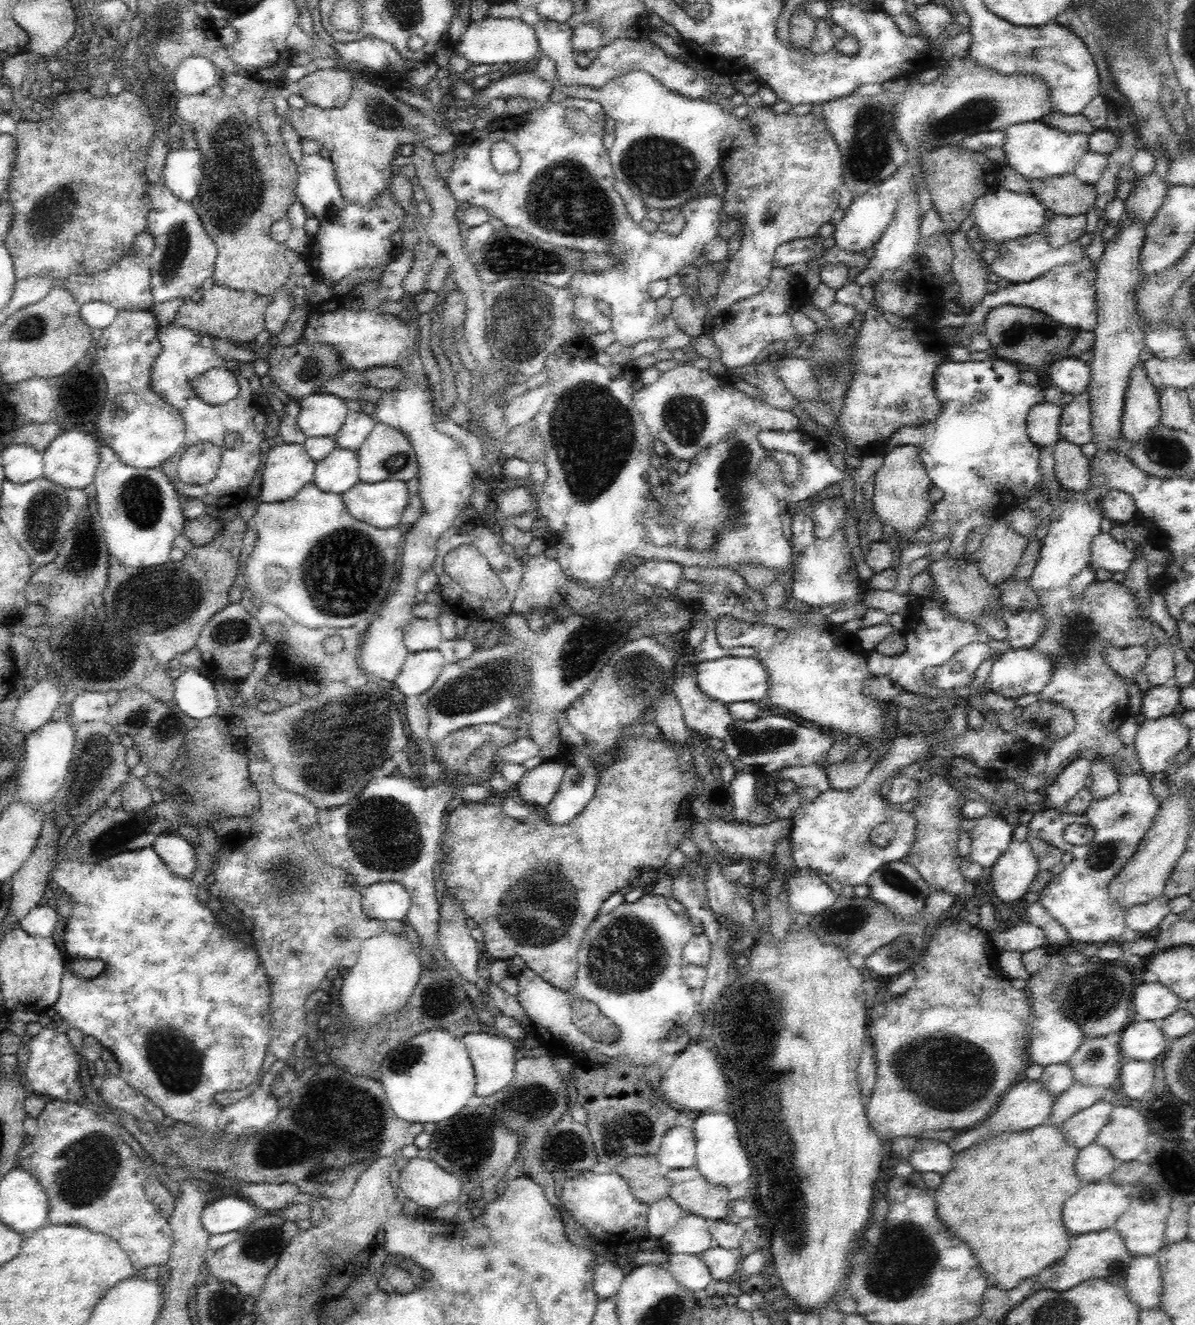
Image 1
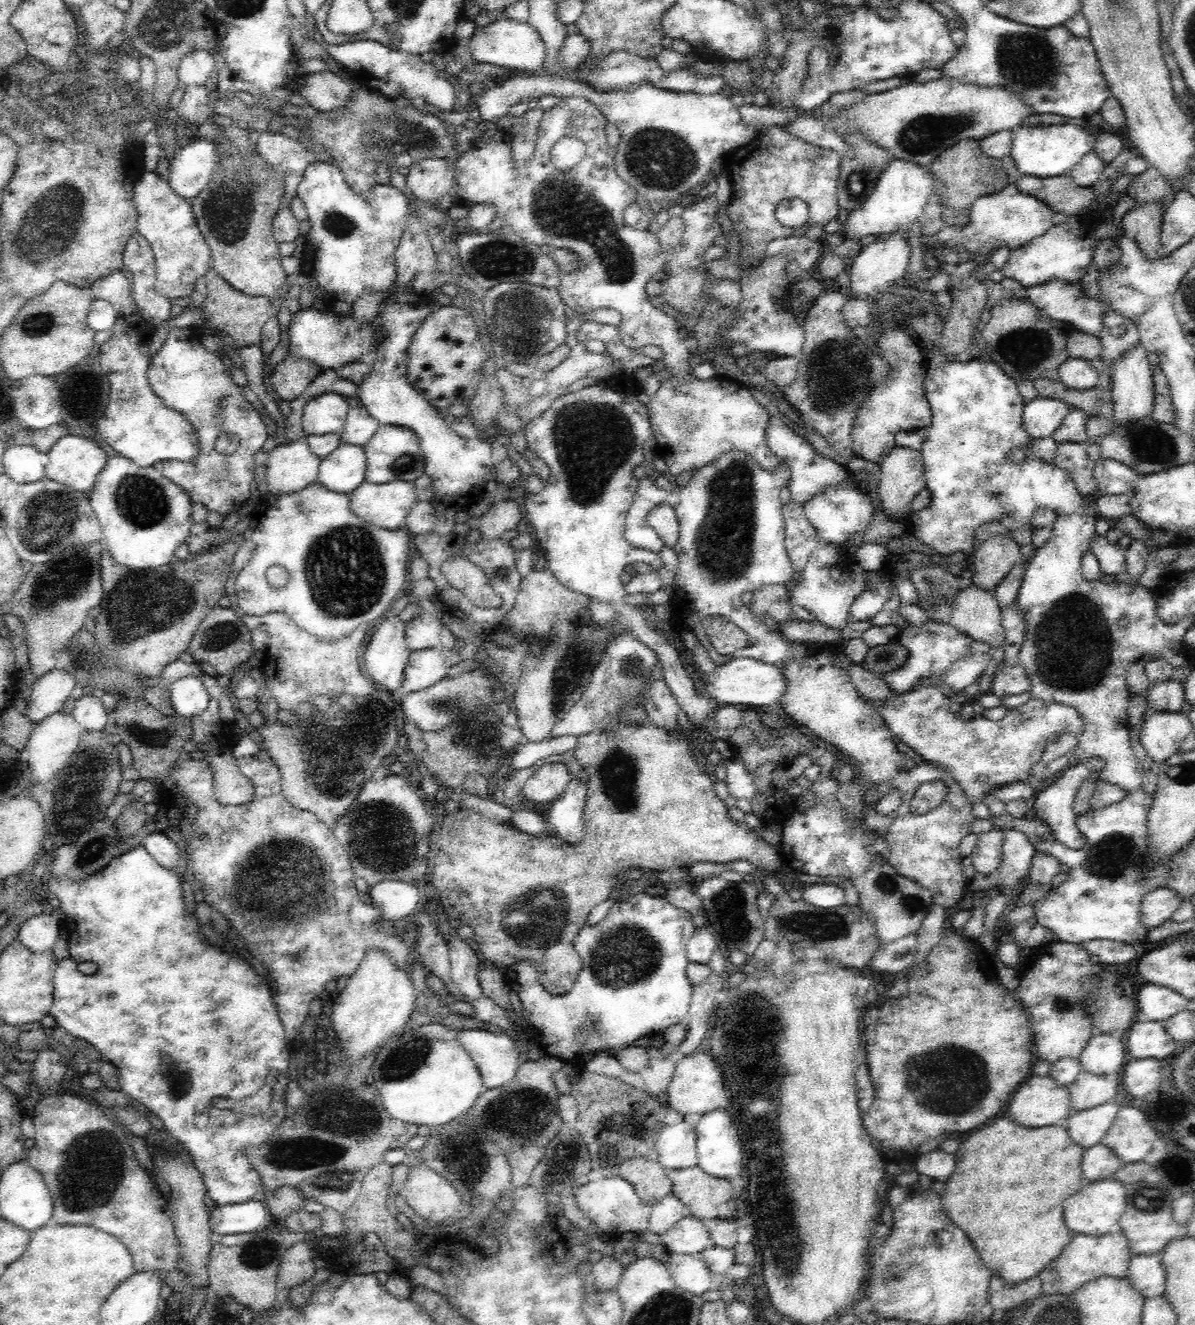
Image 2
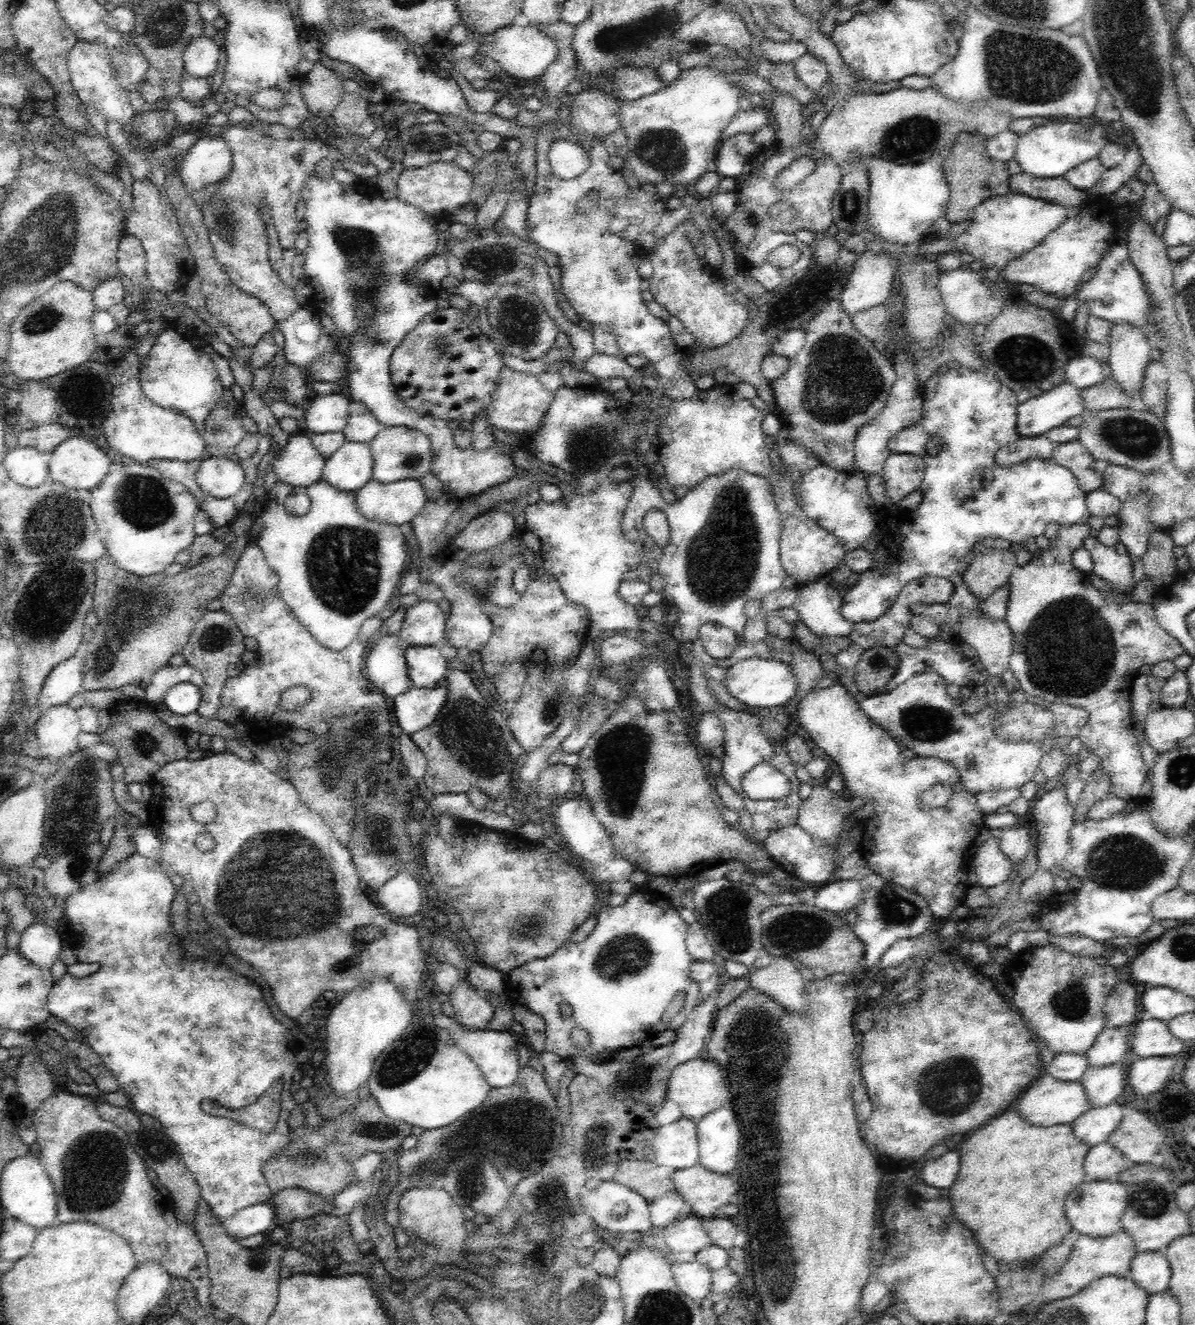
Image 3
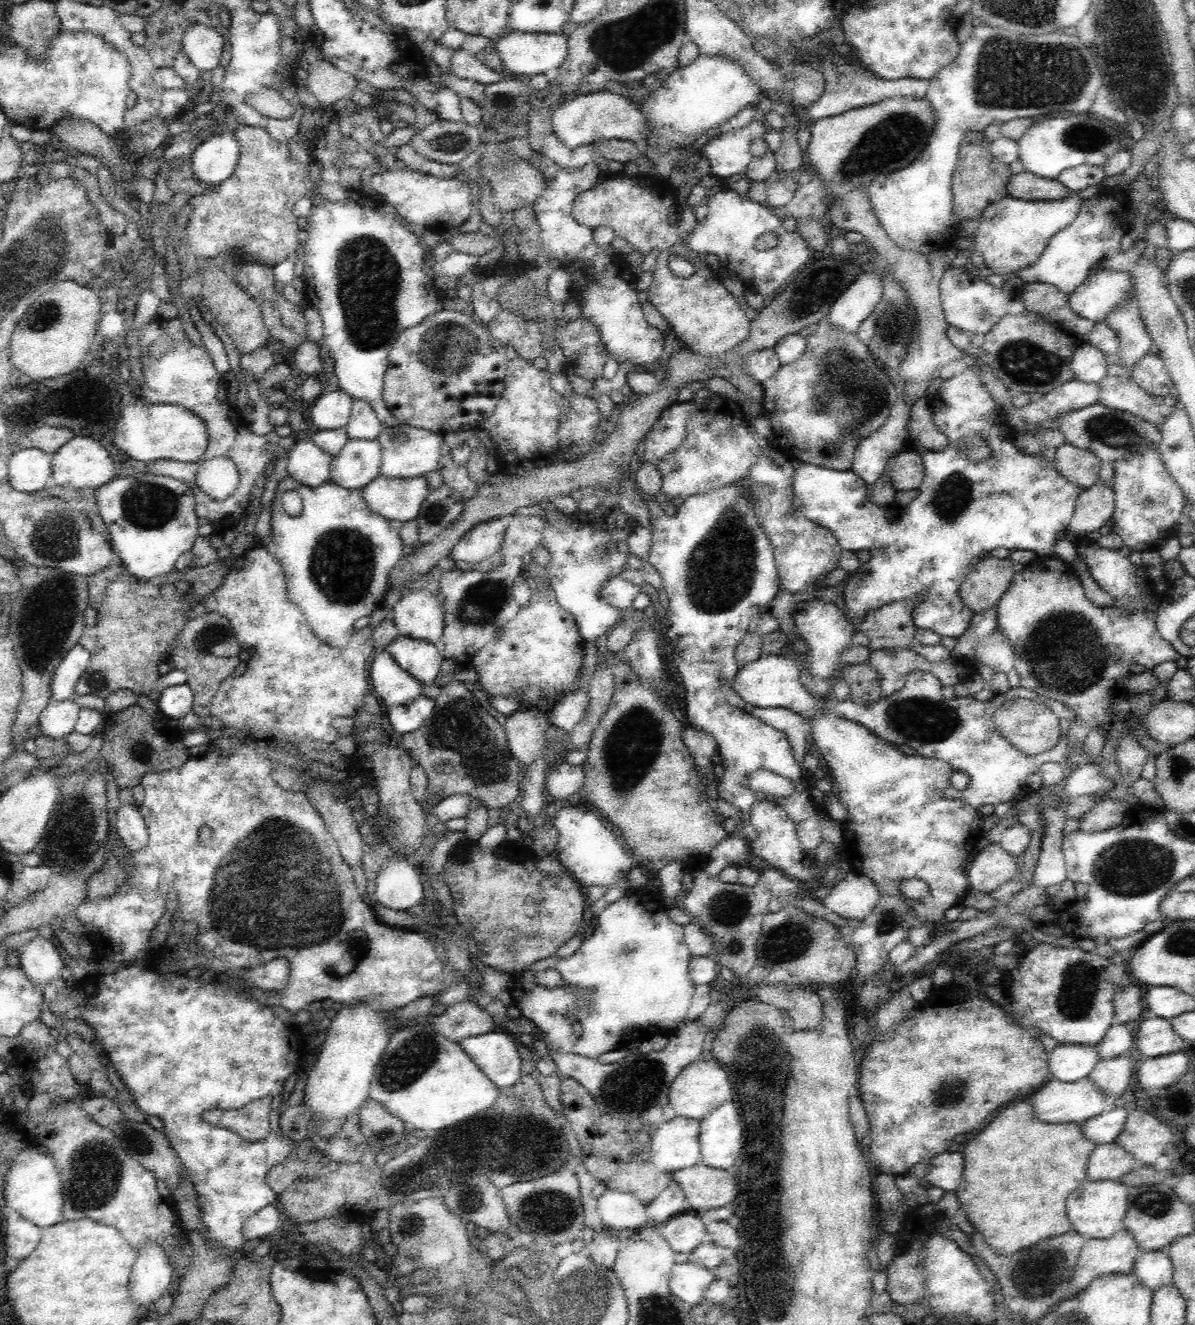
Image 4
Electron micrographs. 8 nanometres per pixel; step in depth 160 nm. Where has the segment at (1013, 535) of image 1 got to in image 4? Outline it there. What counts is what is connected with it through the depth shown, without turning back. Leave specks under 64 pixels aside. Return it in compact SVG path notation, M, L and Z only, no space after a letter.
M990 556L973 565L959 588L959 595L964 604L974 613L997 606L1004 592L1012 583L1012 576L1015 574L1012 569L1014 564L1015 562L1010 556L1003 559Z

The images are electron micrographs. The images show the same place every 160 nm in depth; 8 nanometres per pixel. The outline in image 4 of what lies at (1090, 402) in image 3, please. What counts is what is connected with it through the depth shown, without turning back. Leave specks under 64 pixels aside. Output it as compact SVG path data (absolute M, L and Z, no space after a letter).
M1130 374L1107 375L1098 386L1100 404L1128 412L1158 428L1175 410L1178 402L1176 395L1162 397L1144 393Z

